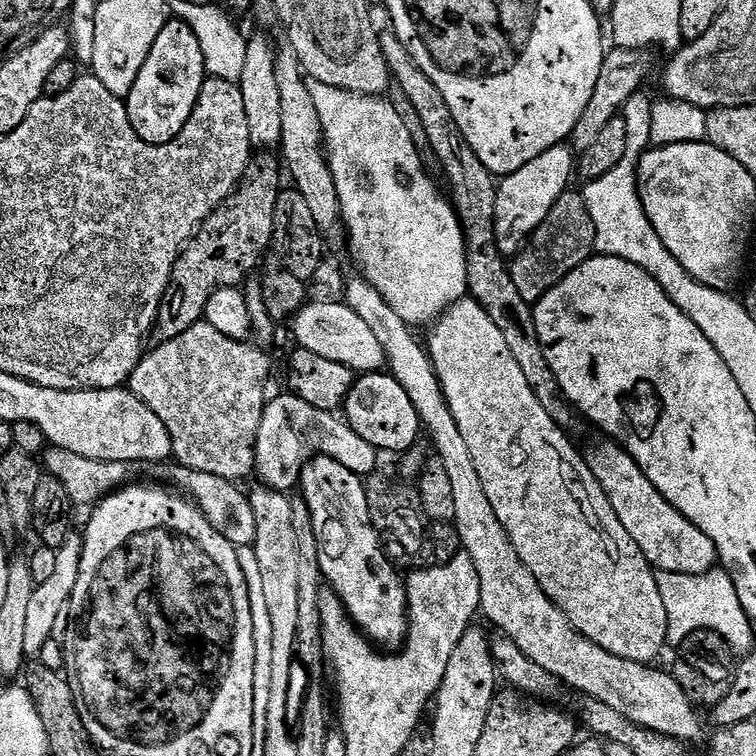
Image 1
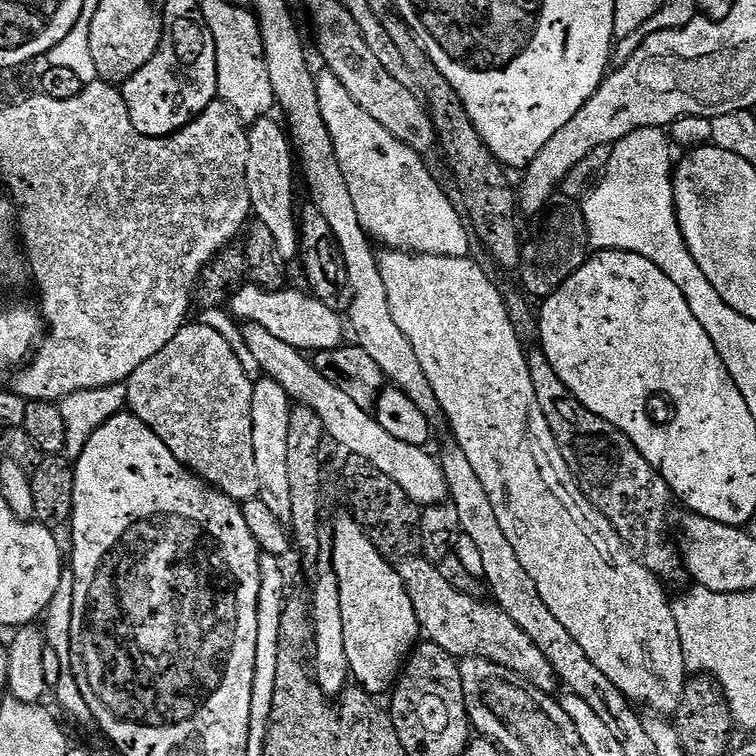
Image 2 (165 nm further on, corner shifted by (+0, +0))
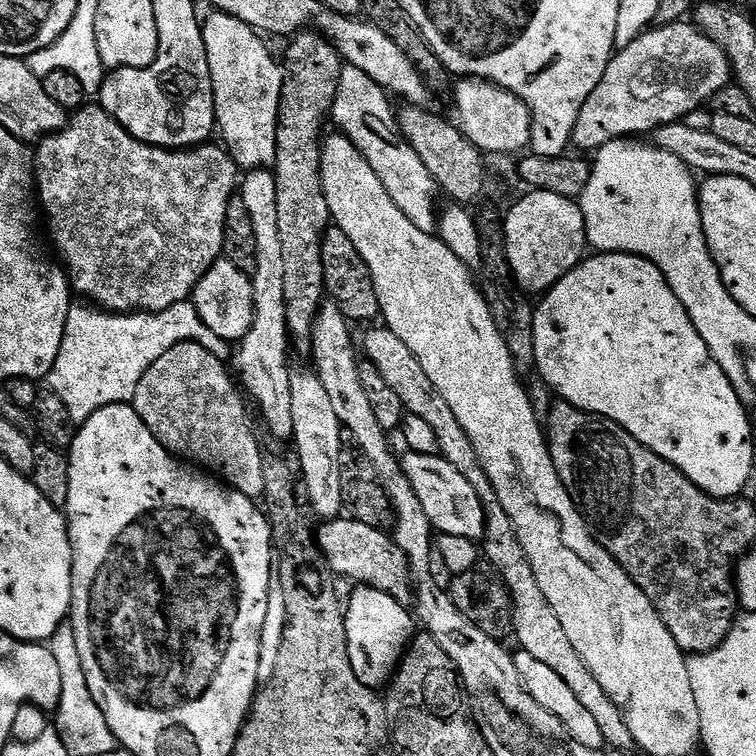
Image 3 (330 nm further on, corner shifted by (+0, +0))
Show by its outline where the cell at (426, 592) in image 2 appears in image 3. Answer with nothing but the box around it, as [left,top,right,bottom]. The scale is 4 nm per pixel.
[318,518,410,602]

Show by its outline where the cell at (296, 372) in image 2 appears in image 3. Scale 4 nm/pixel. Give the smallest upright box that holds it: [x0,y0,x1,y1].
[402,451,486,541]

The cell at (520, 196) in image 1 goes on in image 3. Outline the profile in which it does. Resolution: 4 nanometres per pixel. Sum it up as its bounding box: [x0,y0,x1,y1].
[572,23,733,150]

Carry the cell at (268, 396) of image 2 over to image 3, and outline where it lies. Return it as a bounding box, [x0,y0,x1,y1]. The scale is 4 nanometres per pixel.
[234,170,294,442]

